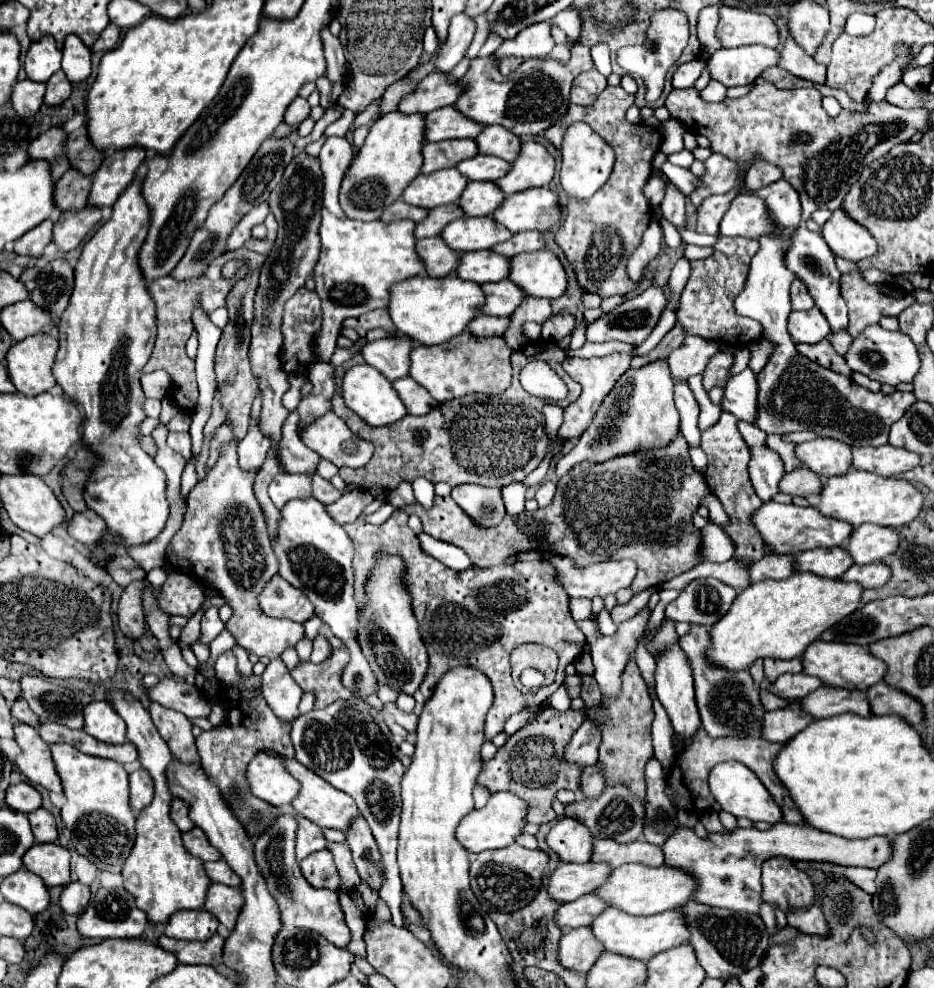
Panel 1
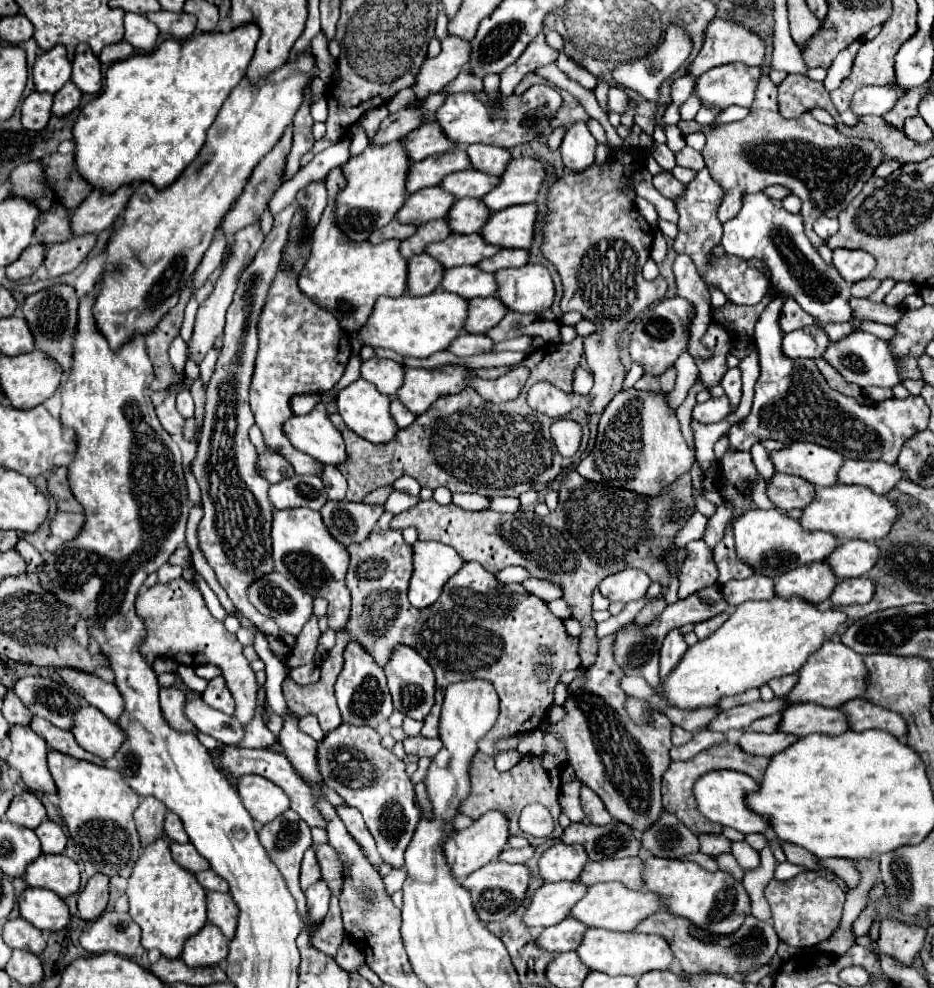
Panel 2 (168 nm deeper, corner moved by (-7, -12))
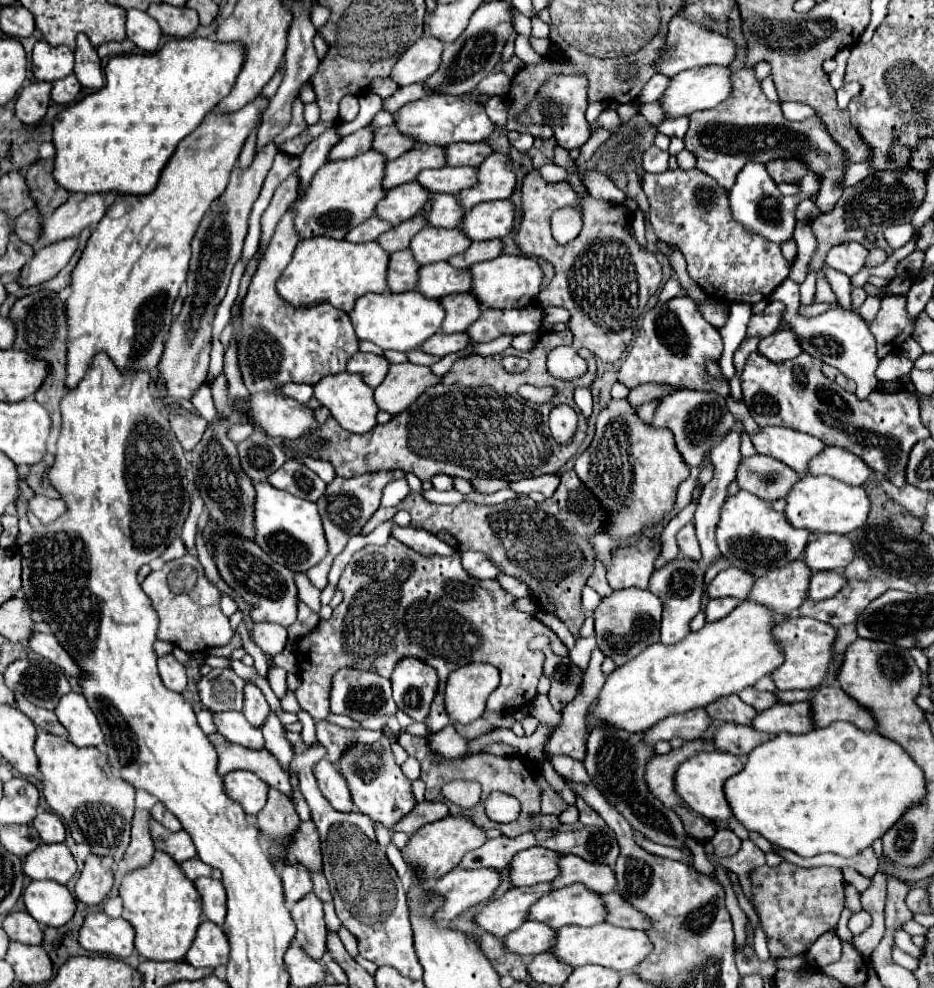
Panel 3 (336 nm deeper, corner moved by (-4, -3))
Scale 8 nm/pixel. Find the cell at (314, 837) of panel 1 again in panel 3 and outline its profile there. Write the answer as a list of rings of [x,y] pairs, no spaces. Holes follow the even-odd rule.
[[[301,863],[285,865],[281,869],[281,881],[283,881],[283,895],[287,903],[297,903],[313,889],[307,867],[303,867]]]

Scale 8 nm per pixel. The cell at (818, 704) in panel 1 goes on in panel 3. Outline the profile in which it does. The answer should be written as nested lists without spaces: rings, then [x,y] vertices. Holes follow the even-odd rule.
[[[777,703],[771,709],[757,713],[751,727],[755,731],[763,731],[769,735],[779,735],[783,731],[789,733],[807,733],[811,727],[811,705],[803,703]]]

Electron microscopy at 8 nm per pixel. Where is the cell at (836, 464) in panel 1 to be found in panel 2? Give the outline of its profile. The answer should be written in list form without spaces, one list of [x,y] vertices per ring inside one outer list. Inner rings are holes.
[[[792,442],[786,450],[772,452],[770,458],[778,472],[800,476],[816,486],[838,484],[838,470],[844,462],[842,454],[810,442]]]

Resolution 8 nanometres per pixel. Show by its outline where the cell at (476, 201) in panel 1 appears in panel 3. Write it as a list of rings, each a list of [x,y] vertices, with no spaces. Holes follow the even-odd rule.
[[[435,193],[431,197],[431,205],[427,211],[427,225],[451,229],[451,227],[459,227],[461,219],[463,219],[463,209],[459,207],[455,195]]]

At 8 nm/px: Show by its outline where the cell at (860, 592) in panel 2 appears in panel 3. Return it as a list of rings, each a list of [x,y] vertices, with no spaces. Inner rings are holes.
[[[837,571],[813,573],[811,581],[809,581],[809,599],[813,599],[813,601],[829,599],[829,597],[833,597],[845,585],[847,585],[847,581]]]

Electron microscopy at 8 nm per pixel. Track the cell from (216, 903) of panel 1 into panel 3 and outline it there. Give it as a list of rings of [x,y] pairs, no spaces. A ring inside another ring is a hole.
[[[199,877],[193,883],[201,895],[201,907],[203,907],[205,919],[213,921],[215,925],[223,925],[227,907],[225,907],[225,889],[223,889],[221,881]]]

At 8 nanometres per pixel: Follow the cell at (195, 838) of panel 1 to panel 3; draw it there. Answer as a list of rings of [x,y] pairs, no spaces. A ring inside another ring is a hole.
[[[149,819],[149,829],[151,829],[151,837],[155,841],[155,849],[173,857],[173,861],[183,863],[197,855],[193,841],[187,833],[183,833],[183,831],[173,833],[173,831],[165,829],[163,825],[159,825],[155,819]]]

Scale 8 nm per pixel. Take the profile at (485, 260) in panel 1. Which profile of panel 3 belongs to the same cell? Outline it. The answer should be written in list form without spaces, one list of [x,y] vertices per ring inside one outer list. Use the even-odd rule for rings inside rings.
[[[447,261],[439,265],[425,265],[417,273],[417,291],[431,299],[441,299],[453,291],[465,293],[471,289],[471,275],[467,269],[453,269]]]

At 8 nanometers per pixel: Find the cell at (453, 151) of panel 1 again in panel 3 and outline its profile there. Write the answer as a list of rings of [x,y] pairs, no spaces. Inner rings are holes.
[[[415,145],[411,151],[389,161],[385,165],[383,189],[393,189],[397,185],[415,181],[423,169],[439,169],[445,165],[445,153],[435,145]]]

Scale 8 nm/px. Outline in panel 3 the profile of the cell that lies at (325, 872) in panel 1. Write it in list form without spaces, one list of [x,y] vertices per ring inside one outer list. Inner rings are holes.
[[[315,893],[305,895],[299,903],[291,907],[291,917],[295,921],[295,941],[299,947],[315,961],[319,961],[325,953],[325,921],[323,921],[323,903]]]

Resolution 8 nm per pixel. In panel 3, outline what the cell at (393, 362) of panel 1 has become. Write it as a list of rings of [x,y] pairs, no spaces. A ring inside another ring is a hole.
[[[357,351],[349,361],[347,361],[347,371],[349,373],[359,373],[363,377],[363,381],[369,385],[369,387],[377,387],[387,371],[389,371],[389,363],[373,353],[361,353]]]

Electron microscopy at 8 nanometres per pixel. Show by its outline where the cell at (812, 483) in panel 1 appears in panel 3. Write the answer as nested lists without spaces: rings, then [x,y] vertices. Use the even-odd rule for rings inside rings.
[[[767,455],[743,457],[737,469],[737,485],[763,501],[775,501],[789,493],[799,475],[777,459]]]

